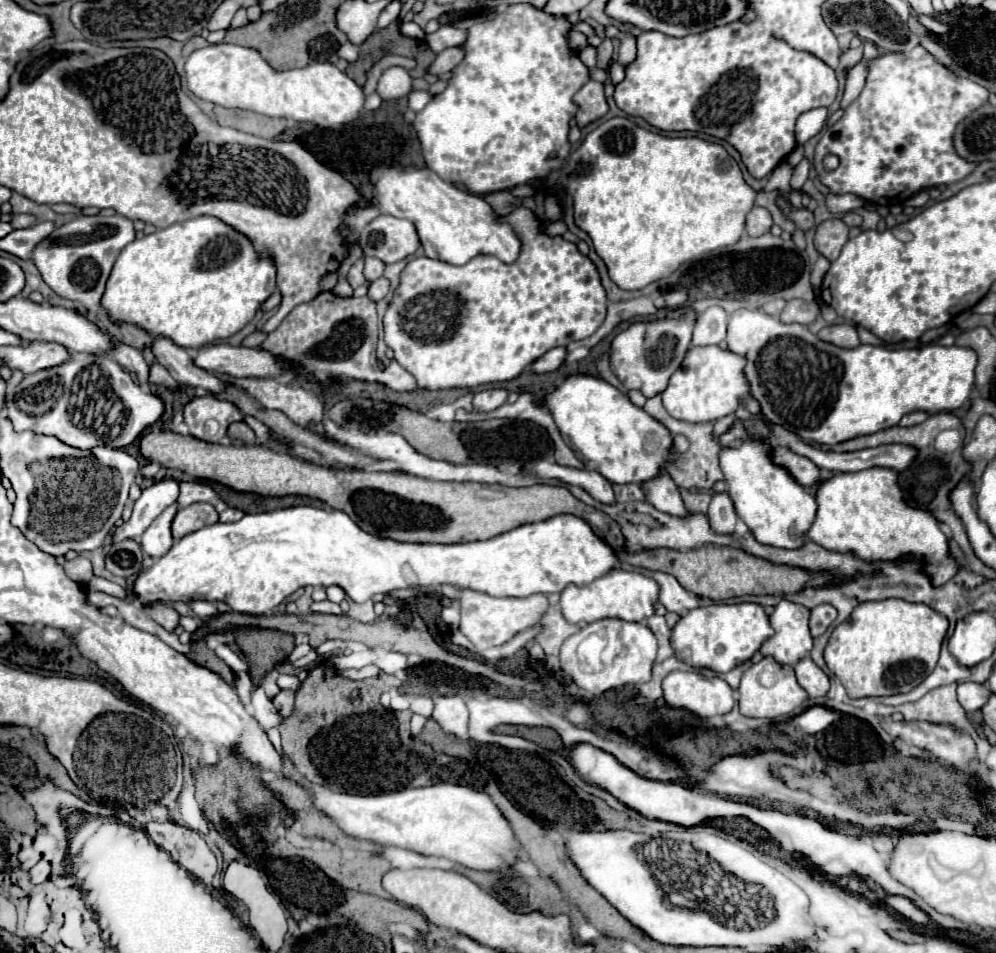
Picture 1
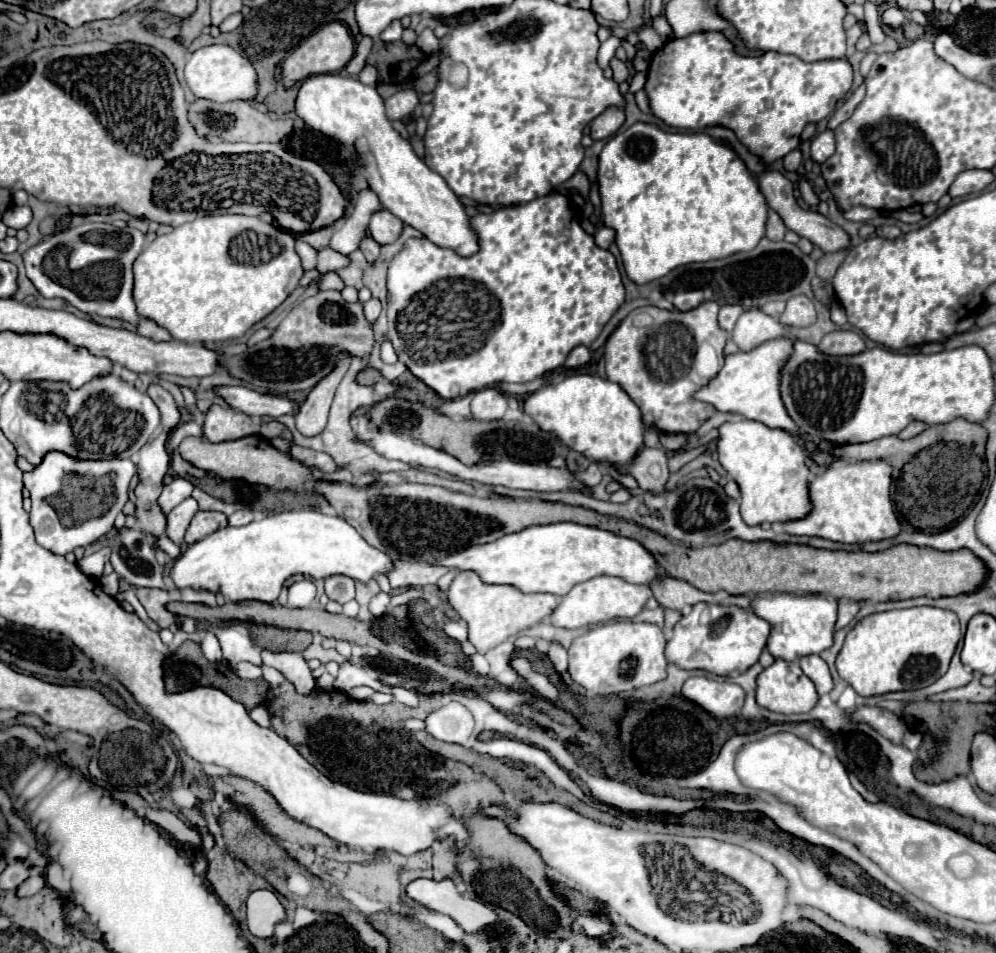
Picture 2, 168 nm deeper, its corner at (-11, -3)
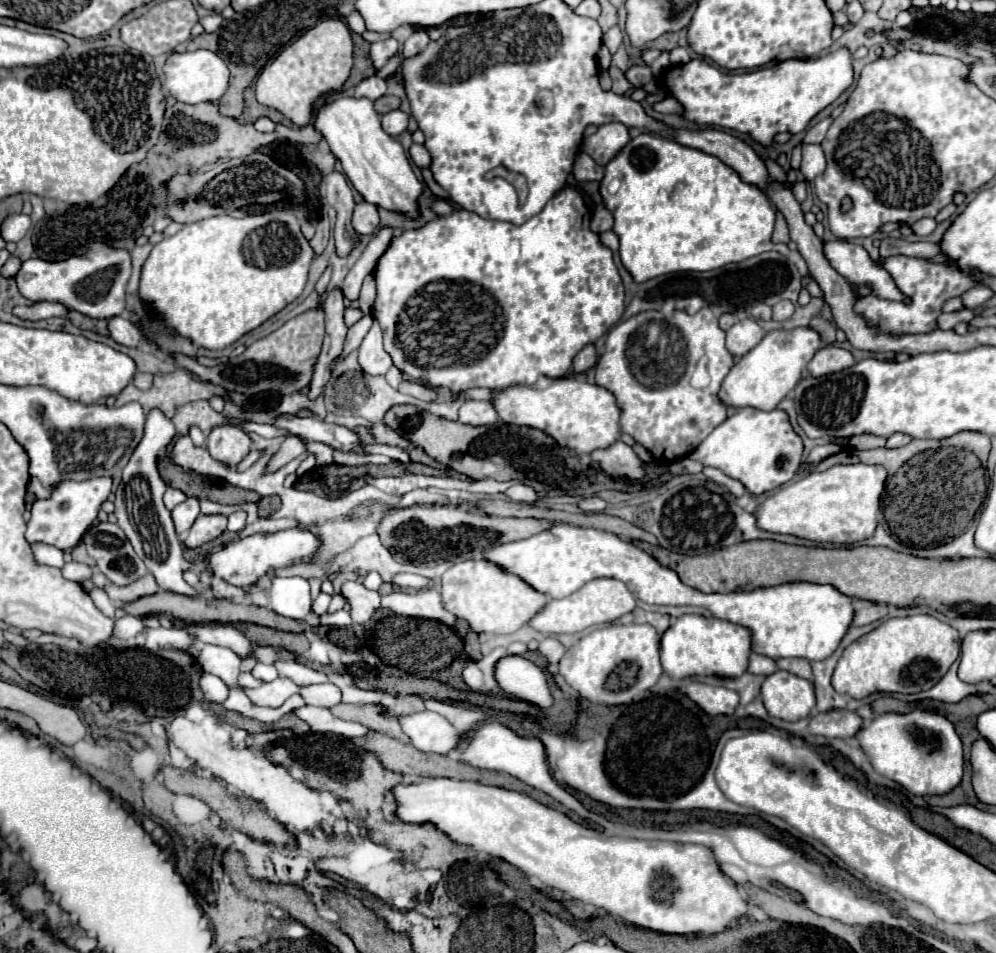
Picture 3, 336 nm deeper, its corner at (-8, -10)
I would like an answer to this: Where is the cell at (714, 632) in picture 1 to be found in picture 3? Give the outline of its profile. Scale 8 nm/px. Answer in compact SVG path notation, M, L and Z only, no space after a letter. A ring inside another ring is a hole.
M682 615L674 619L660 641L660 663L672 679L692 675L742 675L748 667L750 653L750 631L746 631L746 627L702 615Z

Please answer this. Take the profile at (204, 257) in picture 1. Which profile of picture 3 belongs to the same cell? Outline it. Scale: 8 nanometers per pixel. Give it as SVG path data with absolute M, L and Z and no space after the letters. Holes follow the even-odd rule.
M276 207L268 213L240 219L228 215L208 217L186 225L176 235L166 237L152 247L152 253L142 267L140 295L146 303L154 303L154 307L166 315L166 323L182 337L190 339L196 347L218 351L226 349L244 333L256 329L298 299L308 281L312 257L314 251L300 231L298 217L288 207Z

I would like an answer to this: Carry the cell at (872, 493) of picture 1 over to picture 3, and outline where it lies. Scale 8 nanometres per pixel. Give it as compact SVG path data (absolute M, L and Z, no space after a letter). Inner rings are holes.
M834 465L826 471L812 471L800 481L768 493L754 513L756 525L770 533L788 533L810 541L856 543L872 537L876 525L885 522L881 509L885 483L886 469L878 465Z

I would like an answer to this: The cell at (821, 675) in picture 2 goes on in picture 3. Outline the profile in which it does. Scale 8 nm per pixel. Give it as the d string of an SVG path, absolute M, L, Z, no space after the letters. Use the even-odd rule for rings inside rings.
M776 659L776 667L790 671L798 677L804 677L808 681L812 681L812 671L810 671L810 663L806 659Z

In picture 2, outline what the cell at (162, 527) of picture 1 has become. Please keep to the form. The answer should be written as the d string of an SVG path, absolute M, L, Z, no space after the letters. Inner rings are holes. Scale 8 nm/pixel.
M187 498L179 506L175 506L167 514L167 528L165 528L167 538L171 538L175 544L181 544L185 530L189 526L191 518L195 516L195 512L197 512L197 502L193 498Z

